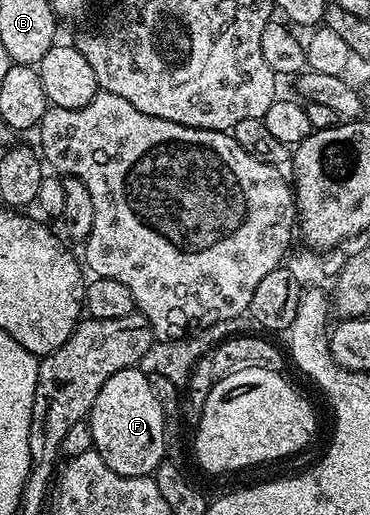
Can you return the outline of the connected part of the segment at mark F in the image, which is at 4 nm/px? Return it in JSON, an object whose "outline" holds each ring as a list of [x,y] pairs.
{"outline":[[[138,367],[120,369],[104,381],[104,389],[96,393],[88,422],[93,450],[116,473],[124,477],[153,476],[154,471],[167,458],[166,419],[162,416],[162,403],[154,392],[151,376]]]}

